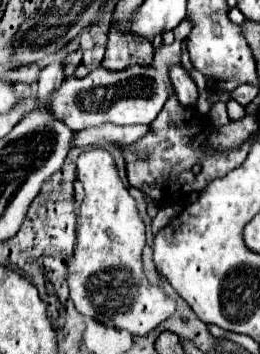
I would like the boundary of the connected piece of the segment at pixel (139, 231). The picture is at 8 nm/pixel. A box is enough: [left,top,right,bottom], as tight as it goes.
[69,147,175,335]

